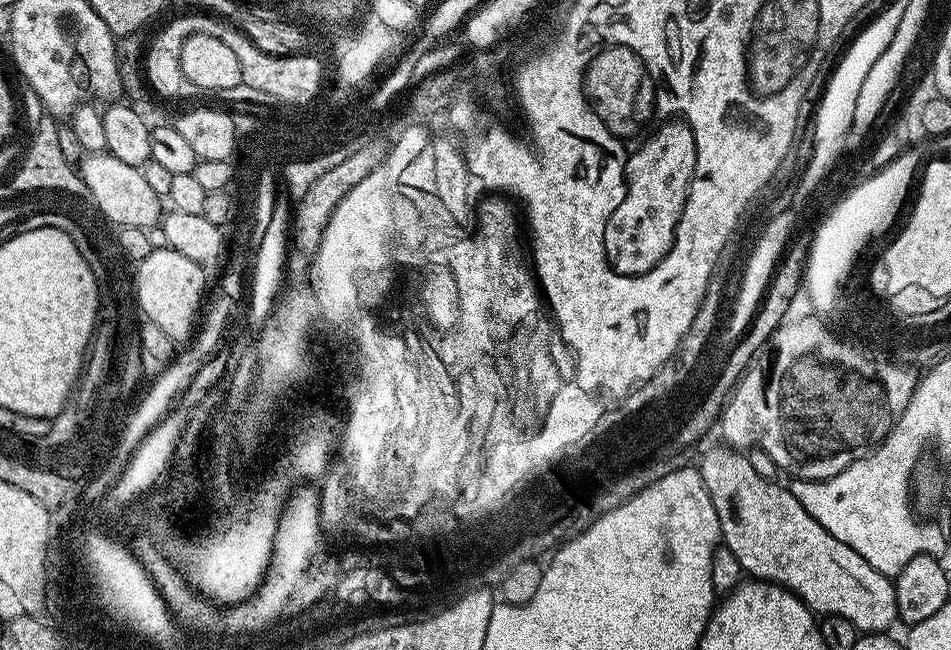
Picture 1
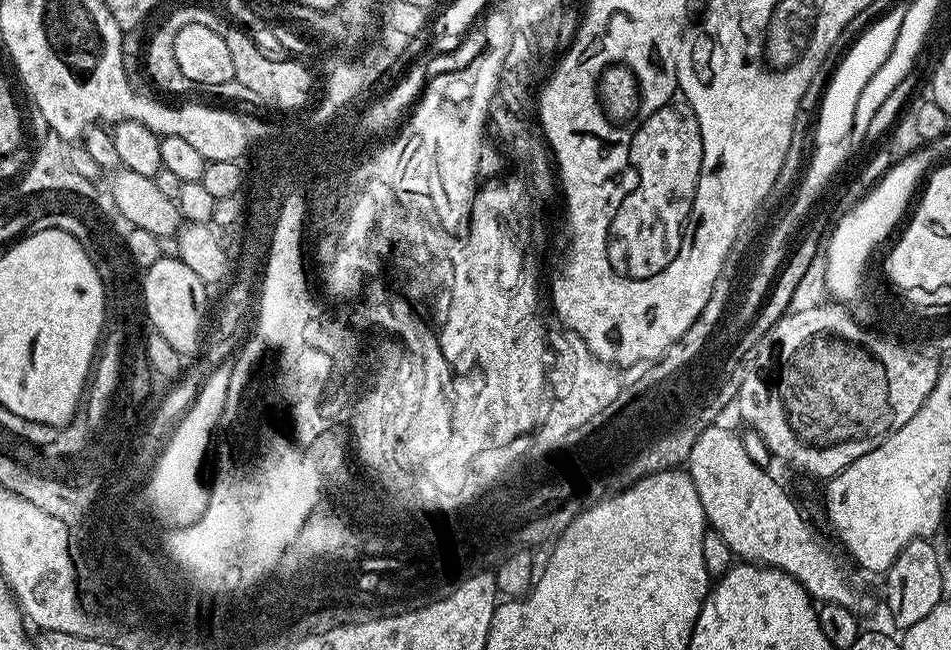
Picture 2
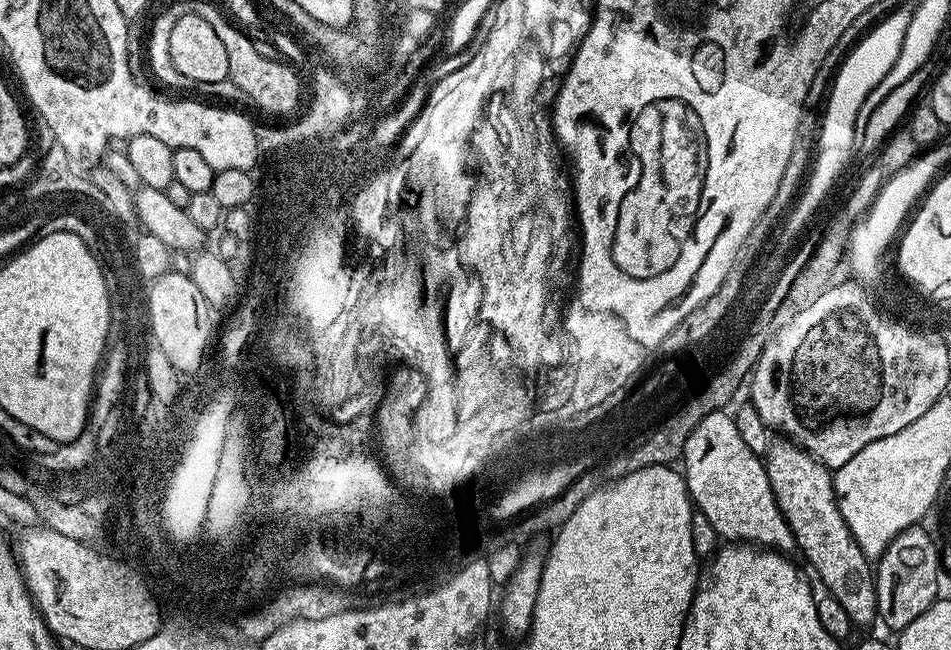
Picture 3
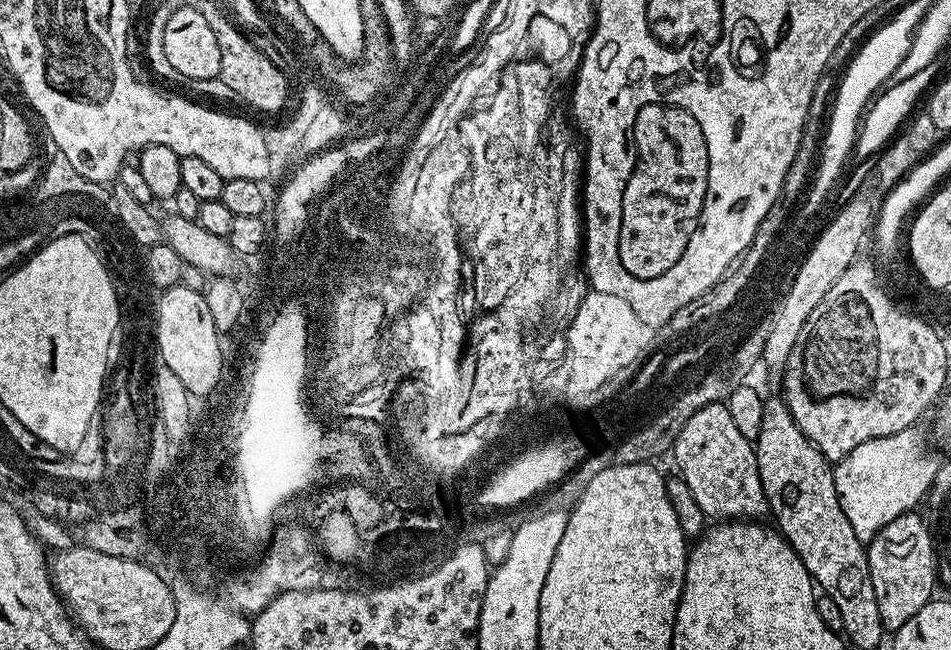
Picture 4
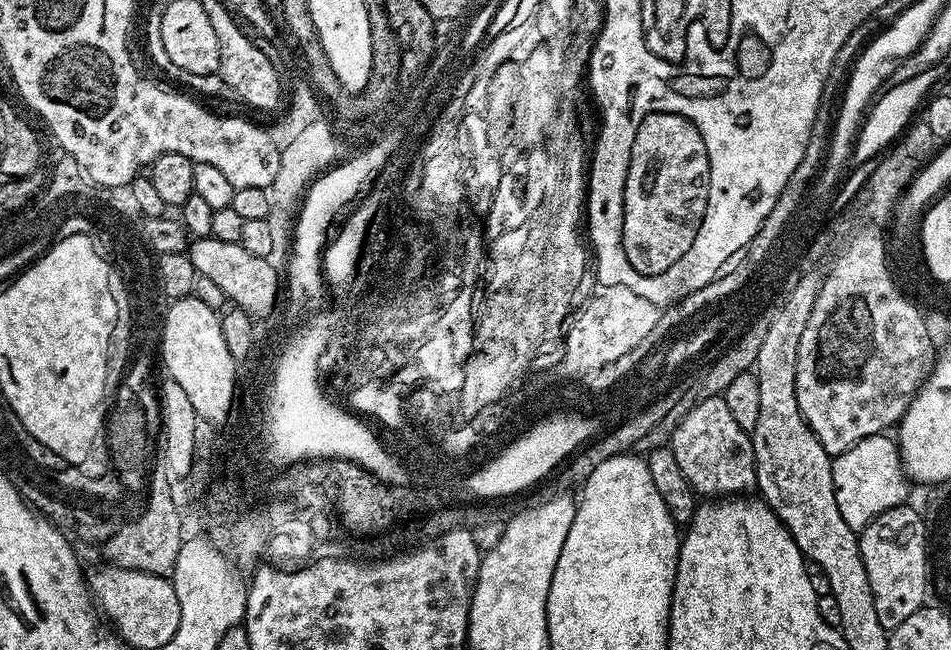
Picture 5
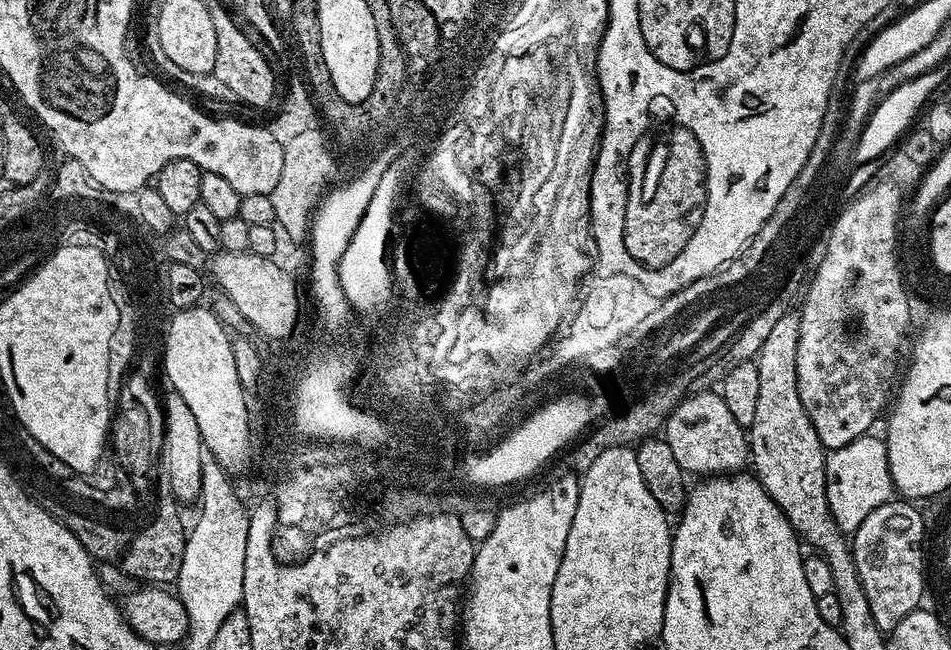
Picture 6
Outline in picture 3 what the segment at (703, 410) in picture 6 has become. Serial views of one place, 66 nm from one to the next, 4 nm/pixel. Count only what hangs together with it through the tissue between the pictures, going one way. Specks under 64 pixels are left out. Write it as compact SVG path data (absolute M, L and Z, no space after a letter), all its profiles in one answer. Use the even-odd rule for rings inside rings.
M727 411L706 414L686 438L682 475L688 483L695 511L706 514L717 537L728 542L754 544L781 554L797 547L794 534L778 510L765 461L742 442L735 419Z

